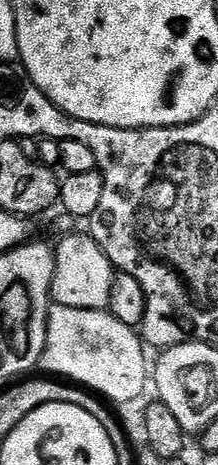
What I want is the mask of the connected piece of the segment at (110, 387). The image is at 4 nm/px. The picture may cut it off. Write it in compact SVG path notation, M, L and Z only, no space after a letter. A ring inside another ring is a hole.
M51 304L48 311L48 331L46 332L46 346L42 352L42 360L40 362L41 368L46 368L48 372L55 373L56 376L62 377L58 379L65 379L67 382L73 383L78 387L85 387L87 390L93 391L95 394L101 395L107 402L115 403L119 401L120 404L126 405L129 401L134 401L142 392L145 391L146 385L148 389L148 361L146 365L146 353L144 342L137 332L131 326L120 323L120 319L116 319L108 311L101 309L81 309L80 307L64 307L63 305Z

